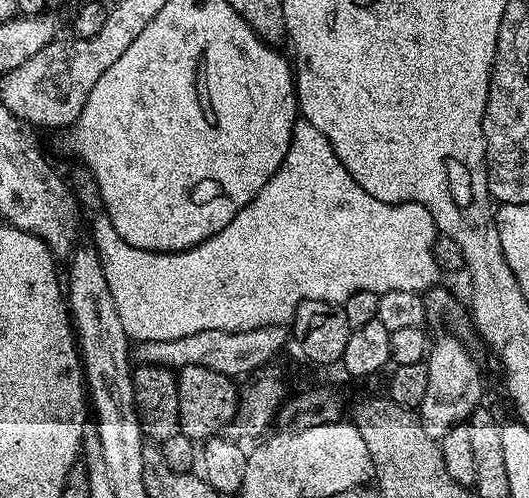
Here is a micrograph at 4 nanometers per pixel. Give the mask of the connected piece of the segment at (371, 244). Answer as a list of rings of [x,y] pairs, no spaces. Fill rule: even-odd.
[[[302,119],[296,120],[293,131],[291,132],[291,146],[277,171],[257,191],[257,195],[217,235],[197,243],[192,249],[177,251],[176,253],[154,253],[141,247],[133,247],[113,231],[113,223],[105,215],[99,215],[99,218],[91,225],[91,237],[94,249],[99,252],[99,261],[105,271],[105,283],[109,283],[109,291],[113,295],[113,303],[117,303],[117,315],[121,315],[121,324],[125,326],[128,338],[132,342],[140,341],[172,341],[173,339],[185,339],[185,335],[197,335],[197,331],[253,331],[266,325],[286,326],[295,320],[297,307],[303,301],[324,301],[330,305],[342,306],[344,301],[349,299],[357,291],[373,291],[374,293],[384,293],[385,291],[413,291],[422,294],[428,289],[436,288],[440,284],[441,270],[437,259],[435,258],[435,243],[437,240],[437,230],[433,223],[433,215],[425,211],[423,205],[418,205],[410,201],[400,205],[390,205],[381,203],[381,199],[373,199],[369,191],[365,191],[345,171],[345,167],[337,159],[329,139],[313,127],[313,123]]]

